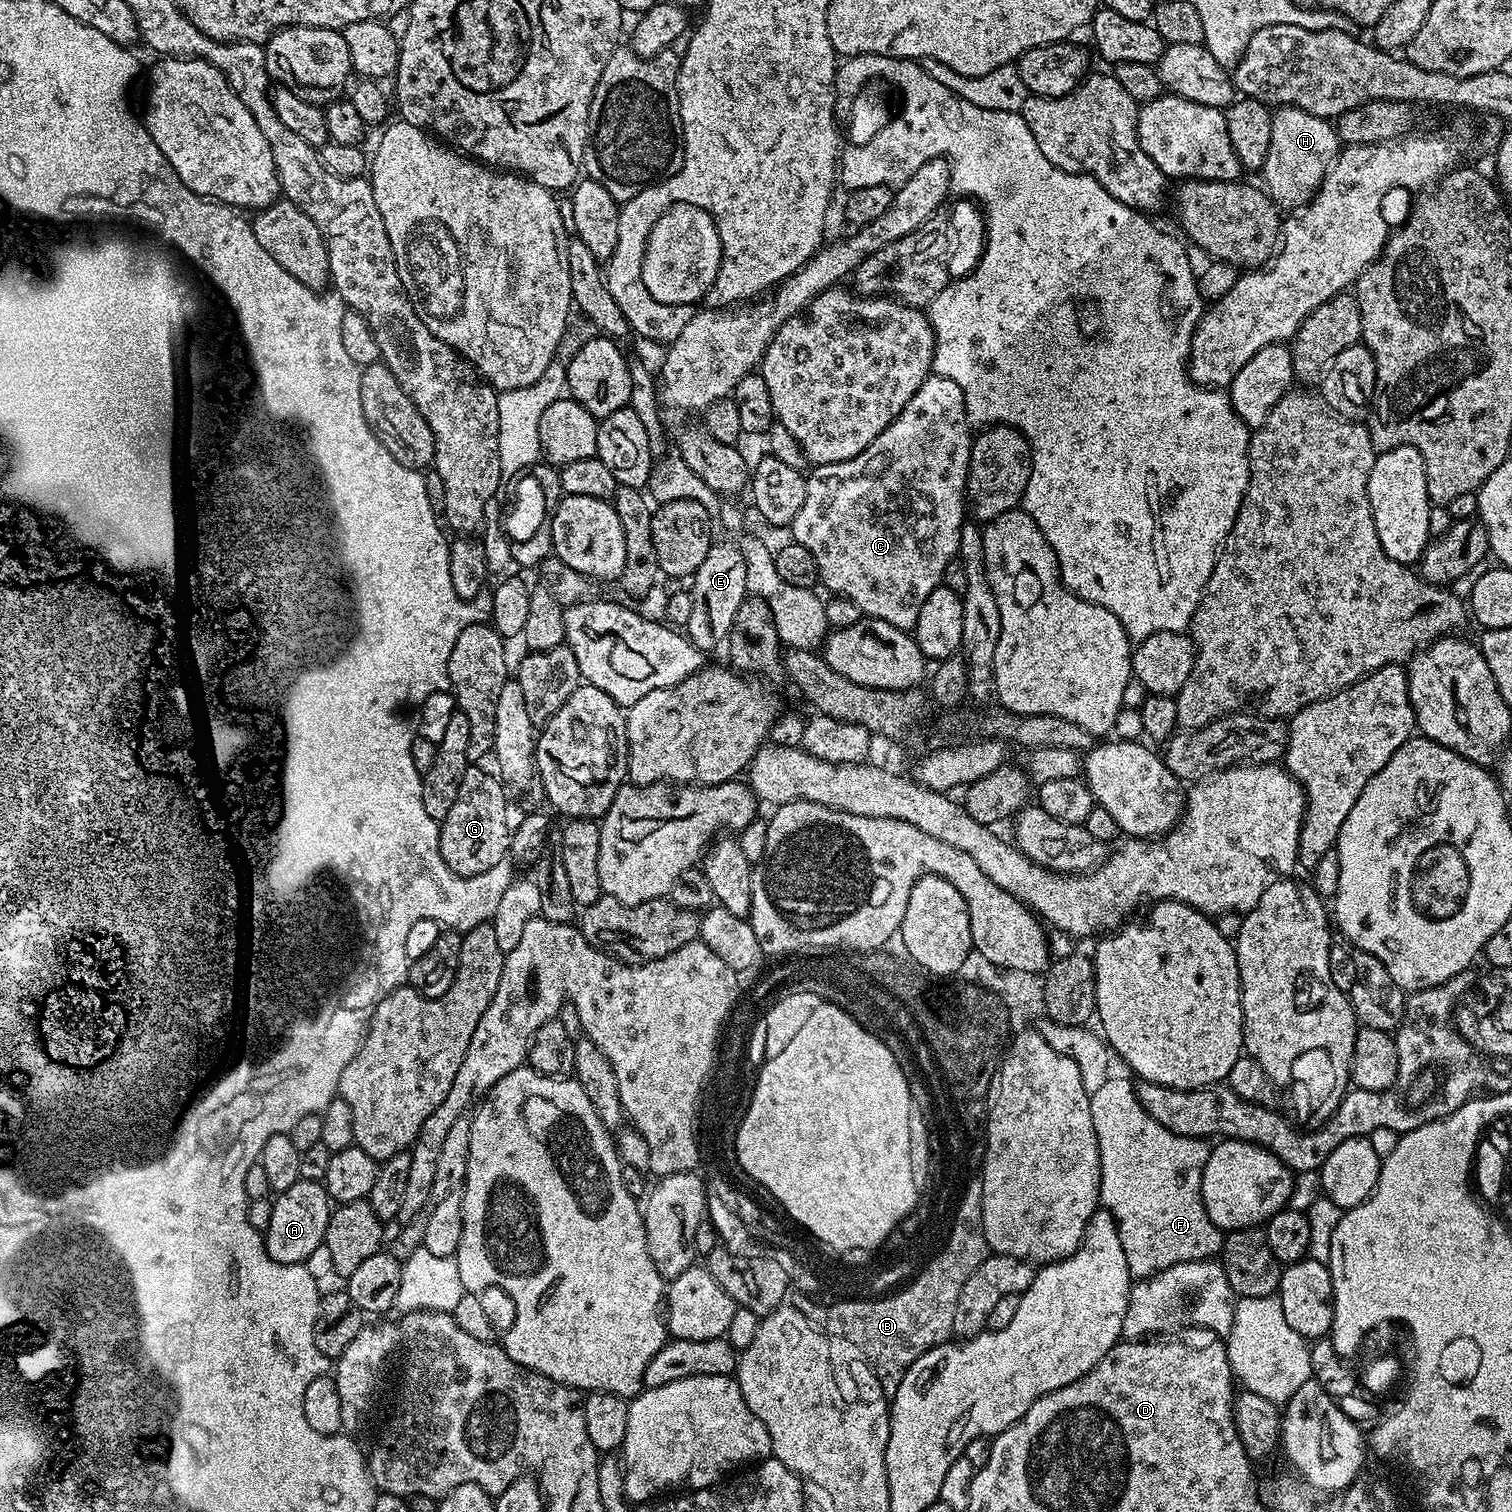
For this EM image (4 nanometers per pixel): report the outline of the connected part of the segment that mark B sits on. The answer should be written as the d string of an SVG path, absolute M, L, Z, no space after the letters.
M972 1178L968 1188L969 1192L960 1200L960 1209L956 1212L956 1221L952 1224L952 1233L944 1249L940 1253L937 1251L915 1273L914 1279L899 1290L879 1298L850 1299L848 1303L839 1304L836 1308L827 1304L828 1312L824 1312L824 1302L814 1302L808 1296L794 1300L794 1307L821 1332L837 1340L850 1342L866 1354L876 1369L876 1377L885 1396L889 1398L898 1390L906 1370L910 1370L915 1360L922 1358L922 1354L931 1348L953 1339L952 1327L958 1294L962 1294L966 1278L970 1278L970 1274L974 1274L974 1270L978 1270L978 1266L982 1266L990 1254L982 1222L979 1179Z

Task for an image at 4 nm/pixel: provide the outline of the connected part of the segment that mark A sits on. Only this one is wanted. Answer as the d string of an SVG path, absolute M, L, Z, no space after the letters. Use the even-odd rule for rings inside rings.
M302 1178L290 1186L290 1190L279 1193L272 1200L273 1213L270 1214L268 1231L263 1233L264 1248L268 1256L279 1264L304 1264L310 1254L324 1242L328 1219L332 1217L328 1191L319 1179Z

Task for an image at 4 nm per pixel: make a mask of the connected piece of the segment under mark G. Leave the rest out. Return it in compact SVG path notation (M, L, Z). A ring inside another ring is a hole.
M484 772L481 776L469 774L464 777L462 786L458 786L458 798L454 798L454 806L450 806L450 814L439 821L440 853L459 876L477 876L502 862L509 855L510 824L508 826L508 800L504 797L506 788L495 775Z

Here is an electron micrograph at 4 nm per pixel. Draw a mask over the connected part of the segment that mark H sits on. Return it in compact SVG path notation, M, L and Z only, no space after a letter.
M1277 107L1270 122L1270 150L1266 150L1266 162L1262 169L1263 187L1272 198L1272 203L1284 210L1299 210L1315 196L1324 180L1324 175L1332 167L1342 145L1336 137L1336 130L1331 119L1315 116L1301 108Z

